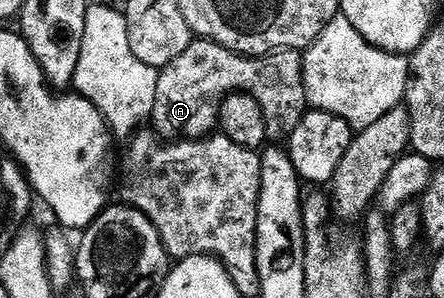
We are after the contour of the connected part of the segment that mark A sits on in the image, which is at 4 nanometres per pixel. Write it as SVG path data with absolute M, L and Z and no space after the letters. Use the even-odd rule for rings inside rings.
M192 40L189 48L185 48L185 52L181 52L181 56L173 60L173 64L159 71L157 96L149 119L150 125L164 140L198 140L208 137L216 133L219 109L229 91L251 94L266 111L274 112L278 106L288 106L291 109L290 125L301 124L303 115L309 109L303 79L303 54L298 50L285 50L270 55L266 62L271 70L283 66L279 75L269 75L267 82L259 78L258 72L255 71L256 59L224 50L216 42ZM227 69L231 69L227 74L228 87L223 82L214 82L211 79L211 74Z

